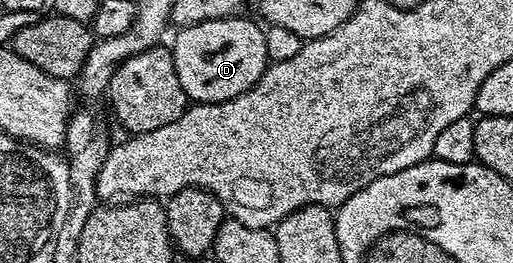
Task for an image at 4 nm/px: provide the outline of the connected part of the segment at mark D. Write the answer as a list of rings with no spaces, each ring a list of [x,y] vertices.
[[[246,18],[204,21],[177,32],[172,42],[174,64],[187,100],[195,104],[223,103],[260,81],[268,66],[266,33]]]

